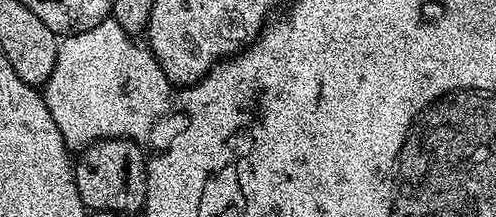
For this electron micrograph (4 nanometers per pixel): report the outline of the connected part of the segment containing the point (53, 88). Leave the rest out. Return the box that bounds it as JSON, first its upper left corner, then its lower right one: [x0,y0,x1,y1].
[45,17,174,153]

